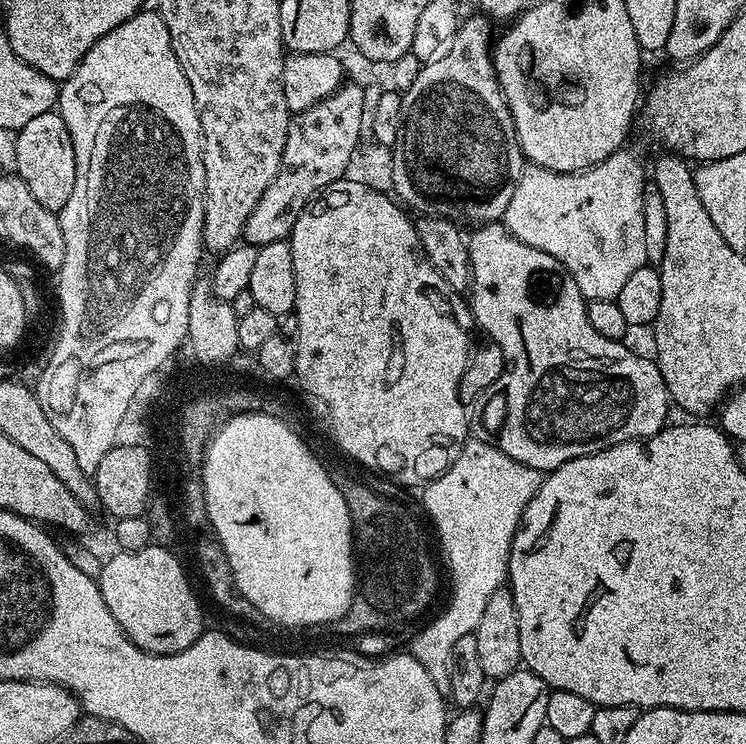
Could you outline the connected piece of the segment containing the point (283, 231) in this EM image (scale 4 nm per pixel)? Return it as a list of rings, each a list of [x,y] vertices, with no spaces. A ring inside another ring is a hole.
[[[341,83],[334,94],[322,98],[314,106],[295,113],[289,119],[286,146],[274,182],[266,186],[254,214],[244,227],[243,243],[259,246],[288,240],[294,222],[335,180],[345,179],[352,156],[362,143],[363,92],[360,84]]]

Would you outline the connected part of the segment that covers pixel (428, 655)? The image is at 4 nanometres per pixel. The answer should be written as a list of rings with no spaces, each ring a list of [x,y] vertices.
[[[472,438],[465,443],[454,463],[440,476],[423,485],[424,508],[436,527],[436,536],[440,539],[440,548],[444,551],[444,560],[452,571],[452,597],[444,608],[444,613],[437,620],[432,620],[412,640],[410,655],[426,666],[426,674],[434,678],[434,686],[445,698],[450,697],[452,681],[452,651],[454,642],[463,636],[475,633],[478,622],[482,618],[482,610],[486,610],[486,602],[490,594],[501,591],[508,579],[508,559],[512,549],[512,539],[518,530],[520,520],[524,516],[530,498],[540,489],[542,474],[536,468],[526,466],[522,462],[514,462],[495,443],[484,438]]]

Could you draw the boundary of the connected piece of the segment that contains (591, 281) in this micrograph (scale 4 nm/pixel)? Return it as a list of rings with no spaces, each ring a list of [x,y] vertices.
[[[628,150],[610,154],[592,168],[581,172],[555,172],[535,166],[525,167],[514,186],[514,195],[502,221],[510,235],[550,254],[578,282],[585,301],[615,300],[618,290],[630,279],[634,270],[649,263],[646,254],[646,222],[644,221],[644,190],[646,168],[639,164]]]

